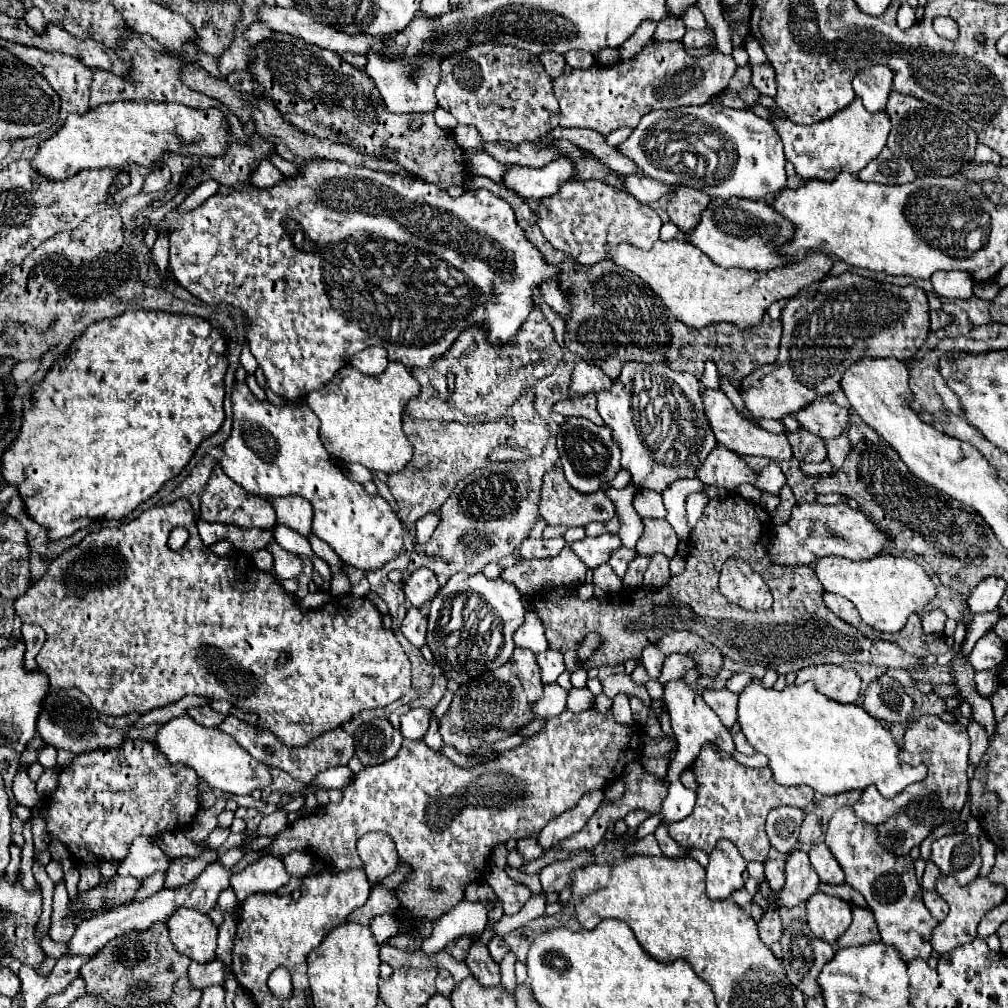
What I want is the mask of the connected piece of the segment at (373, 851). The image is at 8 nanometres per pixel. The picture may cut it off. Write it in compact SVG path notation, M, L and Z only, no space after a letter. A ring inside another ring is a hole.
M387 833L363 835L357 841L357 851L363 861L365 875L373 887L399 867L399 853L395 851L395 843Z

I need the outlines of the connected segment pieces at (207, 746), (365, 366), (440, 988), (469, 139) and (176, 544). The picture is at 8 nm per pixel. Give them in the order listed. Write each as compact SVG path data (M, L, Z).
M189 715L177 717L161 725L155 733L153 745L171 765L185 765L191 767L199 779L209 783L213 789L221 789L225 793L235 795L249 795L253 789L263 789L271 783L269 767L265 763L259 763L253 759L241 745L235 743L233 737L219 729L207 729L195 723Z
M367 347L351 359L351 365L365 375L379 375L387 363L387 351L383 351L383 347Z
M441 969L439 975L437 975L437 993L449 997L451 991L453 991L453 987L455 987L455 981L453 981L451 973L447 969Z
M457 125L453 129L453 135L455 135L455 141L459 143L459 147L463 147L463 149L479 149L483 145L479 131L471 125Z
M183 527L174 528L169 536L168 545L173 550L179 550L183 548L189 538L188 531Z

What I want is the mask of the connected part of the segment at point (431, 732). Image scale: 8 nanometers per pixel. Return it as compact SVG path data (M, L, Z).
M431 715L431 725L429 725L429 729L427 729L427 733L423 735L423 741L425 741L425 745L429 747L429 749L433 749L433 751L441 751L443 749L443 739L441 739L441 735L439 735L439 727L437 727L437 719L435 719L435 715Z

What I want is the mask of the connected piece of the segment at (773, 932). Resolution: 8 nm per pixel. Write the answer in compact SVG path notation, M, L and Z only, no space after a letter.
M767 911L763 915L763 919L757 923L759 925L759 935L761 935L761 941L765 945L773 945L779 941L779 935L783 935L783 929L781 929L781 919L777 915L777 911Z

